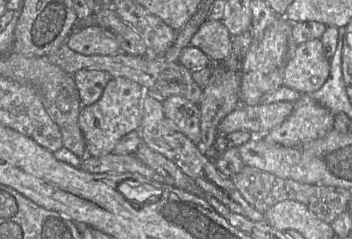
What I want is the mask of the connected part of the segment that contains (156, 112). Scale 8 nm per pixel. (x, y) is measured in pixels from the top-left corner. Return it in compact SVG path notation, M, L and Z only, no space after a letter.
M146 92L142 99L143 119L140 127L143 142L153 151L160 153L175 163L186 175L193 179L204 194L209 194L228 207L232 212L240 214L252 221L264 221L265 214L256 210L237 189L232 178L223 176L215 162L207 156L199 145L194 144L166 118L163 101L157 96Z

